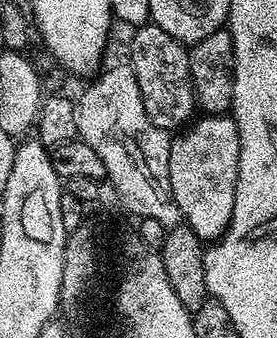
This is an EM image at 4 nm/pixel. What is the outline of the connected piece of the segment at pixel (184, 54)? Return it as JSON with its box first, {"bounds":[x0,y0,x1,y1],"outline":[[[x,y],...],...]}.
{"bounds":[128,22,196,132],"outline":[[[154,22],[142,24],[133,32],[128,66],[134,72],[146,115],[167,132],[182,129],[191,122],[190,114],[196,111],[194,82],[190,72],[190,52],[187,44],[176,41],[172,33],[164,33]]]}

